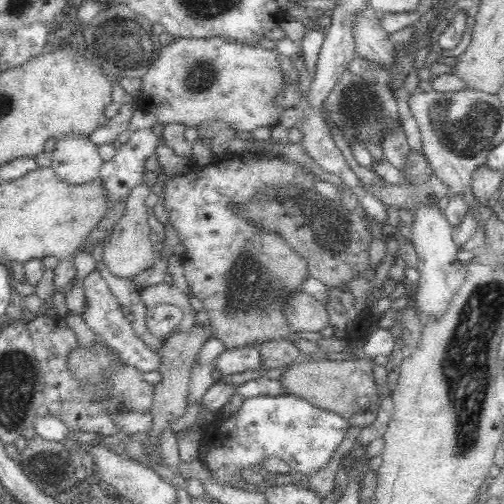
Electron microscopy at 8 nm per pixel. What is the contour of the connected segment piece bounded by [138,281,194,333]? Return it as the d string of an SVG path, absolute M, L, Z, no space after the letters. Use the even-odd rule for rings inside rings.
M163 281L156 285L138 289L138 291L147 308L158 306L158 304L172 304L178 305L178 308L186 308L186 320L182 320L182 324L178 324L176 328L173 328L173 333L186 332L186 328L190 328L190 314L194 310L190 308L190 304L186 304L187 296L174 284Z

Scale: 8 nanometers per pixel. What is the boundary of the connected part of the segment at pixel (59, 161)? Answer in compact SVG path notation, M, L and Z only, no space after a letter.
M63 135L56 140L51 167L58 180L66 184L84 184L99 178L104 161L98 146L88 141L88 136Z

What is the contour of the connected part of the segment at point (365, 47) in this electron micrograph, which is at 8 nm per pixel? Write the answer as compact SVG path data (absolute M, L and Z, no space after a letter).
M369 6L354 18L352 26L356 55L392 69L397 48L380 25L380 14Z

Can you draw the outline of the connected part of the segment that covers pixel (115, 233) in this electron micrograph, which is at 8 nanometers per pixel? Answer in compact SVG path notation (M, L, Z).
M144 183L137 184L125 199L126 211L112 227L110 242L103 248L103 261L106 268L118 276L118 278L131 278L148 269L154 264L158 255L158 242L156 240L158 230L148 212L145 200L152 193Z

